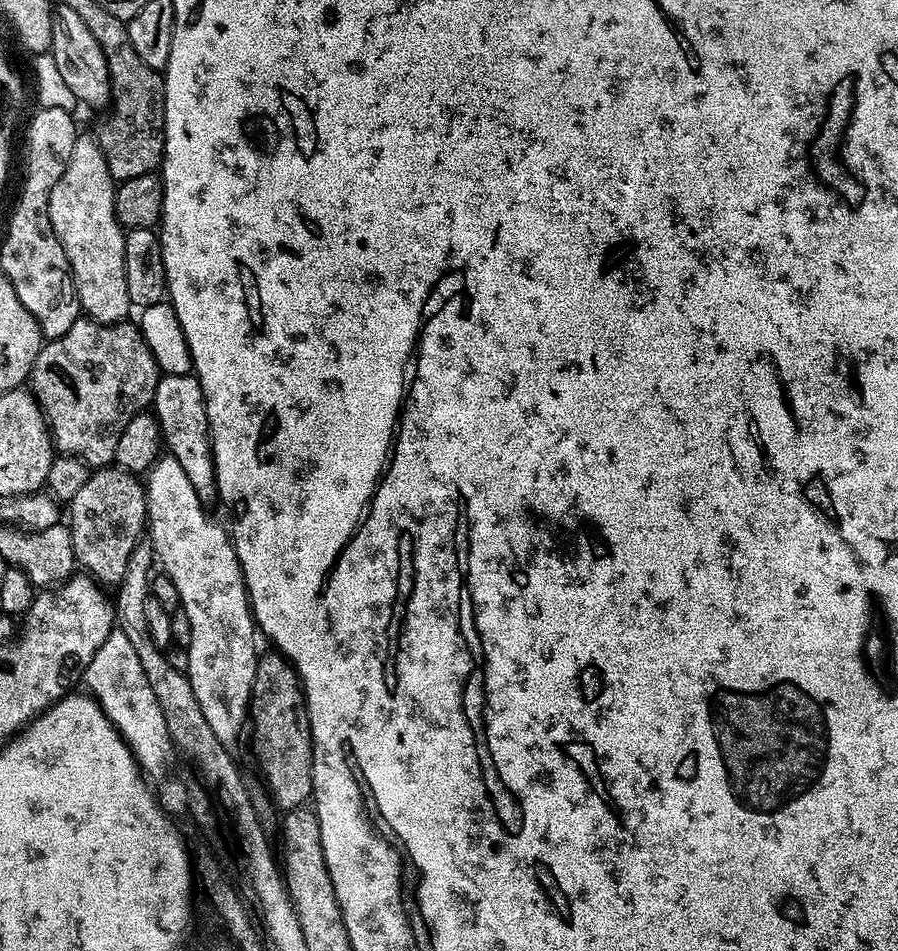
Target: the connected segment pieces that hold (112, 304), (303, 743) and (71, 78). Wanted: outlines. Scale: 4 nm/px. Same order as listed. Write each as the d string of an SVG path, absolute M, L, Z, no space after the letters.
M80 134L58 186L50 190L48 207L50 222L72 267L83 315L100 324L121 323L127 317L124 315L130 312L124 265L126 232L120 227L114 210L116 185L117 181L112 179L106 166L99 140L92 134Z
M269 650L256 662L252 703L248 706L250 717L250 736L256 739L256 756L260 759L260 772L264 775L264 784L280 810L287 810L309 803L312 795L312 731L308 717L308 703L304 701L304 688L300 685L300 676L296 669L281 652Z
M61 3L55 7L52 18L52 46L51 56L69 87L72 94L81 105L85 104L94 109L103 111L109 107L112 94L112 79L109 74L109 64L102 52L98 40L90 33L88 27L78 17L74 10Z

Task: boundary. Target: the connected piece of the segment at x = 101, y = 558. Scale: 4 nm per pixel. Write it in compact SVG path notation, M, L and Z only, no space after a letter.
M112 464L97 468L88 476L82 489L74 494L67 508L66 516L72 519L70 529L75 563L101 585L119 585L148 519L147 491L141 479Z

